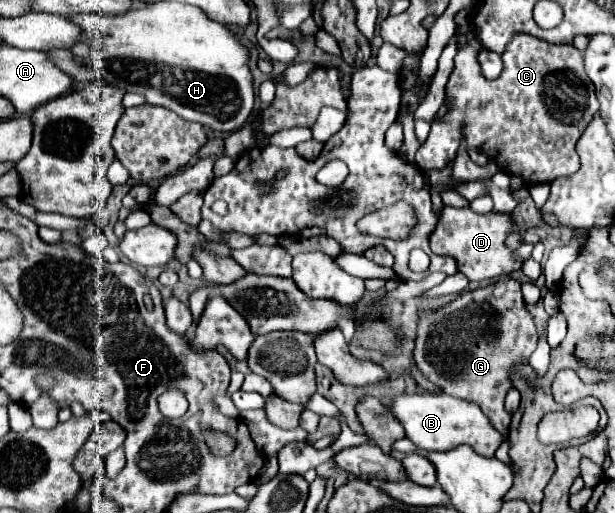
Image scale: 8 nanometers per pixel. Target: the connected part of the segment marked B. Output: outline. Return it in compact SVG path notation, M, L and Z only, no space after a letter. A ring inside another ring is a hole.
M425 393L425 395L401 395L389 401L389 407L393 415L401 421L401 425L407 431L407 437L423 451L449 451L457 445L471 445L477 453L483 453L485 457L493 457L499 445L503 443L503 435L493 429L489 417L481 411L477 403L449 397L449 395L437 395L437 393Z

